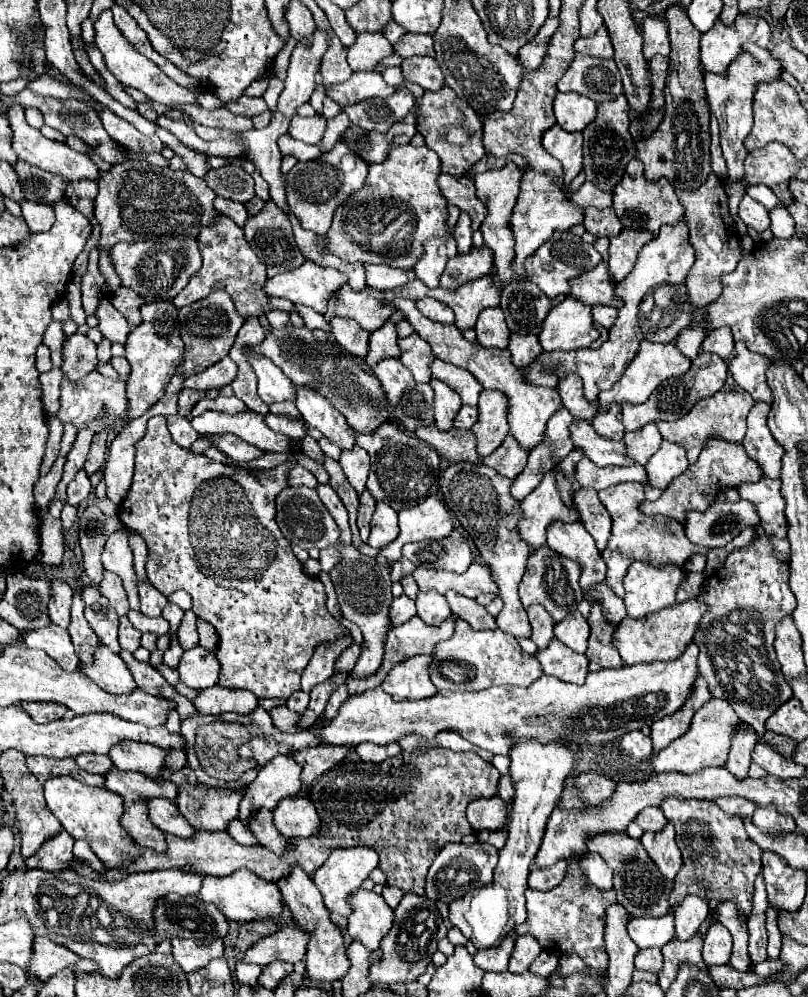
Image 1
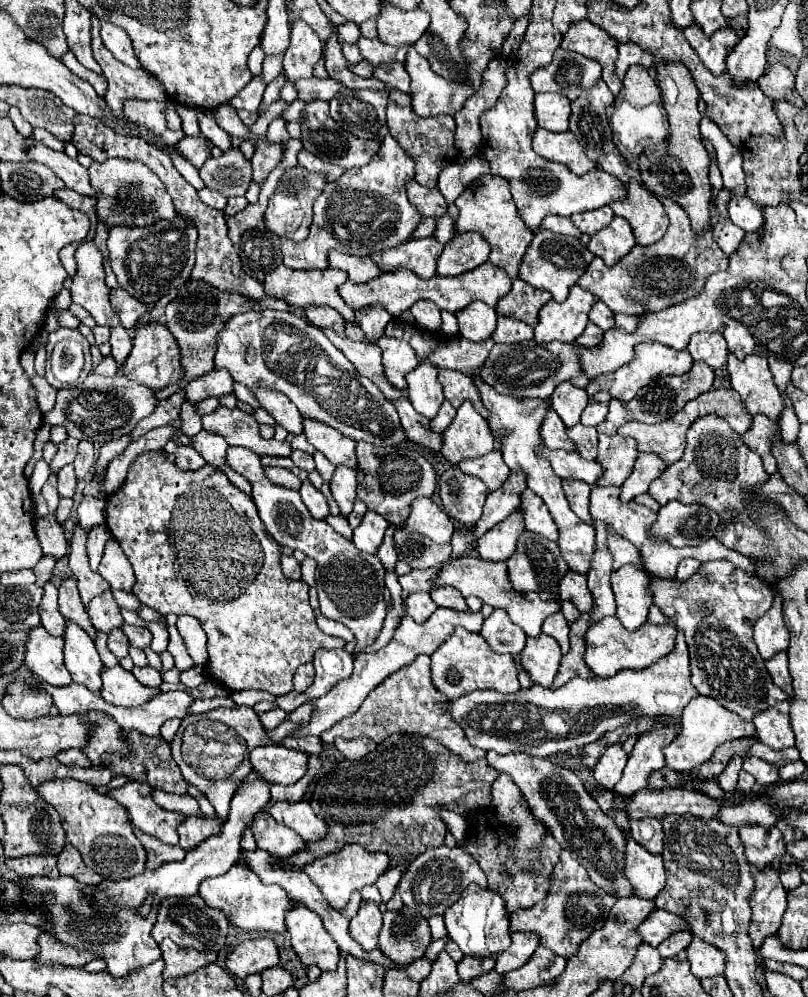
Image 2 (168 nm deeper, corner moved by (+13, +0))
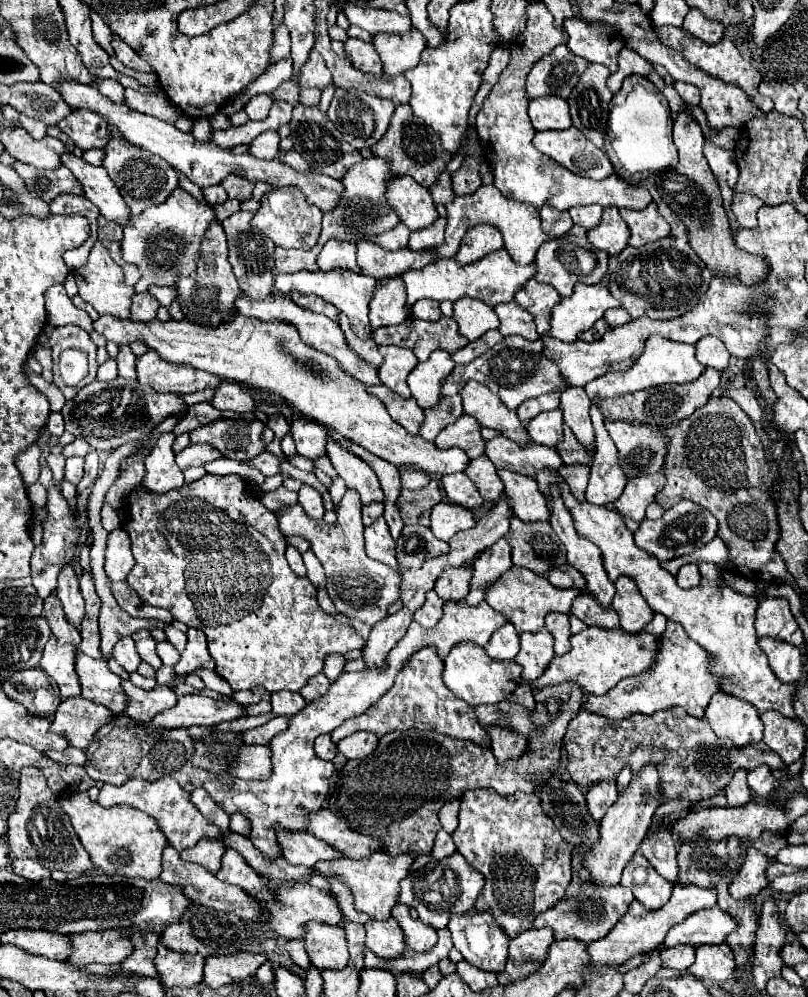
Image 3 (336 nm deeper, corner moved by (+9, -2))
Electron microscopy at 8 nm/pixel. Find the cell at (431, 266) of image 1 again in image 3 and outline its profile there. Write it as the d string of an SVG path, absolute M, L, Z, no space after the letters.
M371 241L357 243L357 261L361 263L363 275L373 279L387 279L401 275L401 271L421 269L433 261L437 261L437 251L385 251Z

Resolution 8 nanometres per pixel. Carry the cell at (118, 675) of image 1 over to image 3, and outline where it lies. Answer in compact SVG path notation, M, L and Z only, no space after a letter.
M129 679L123 681L123 691L127 695L127 707L125 707L125 715L129 715L131 719L145 723L149 719L153 719L153 715L171 709L177 703L177 695L171 687L155 687L151 691L145 691L141 687L135 687Z

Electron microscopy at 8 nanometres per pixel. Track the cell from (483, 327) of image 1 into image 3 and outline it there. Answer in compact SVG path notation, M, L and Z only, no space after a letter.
M471 297L459 299L455 303L453 319L459 325L461 335L465 335L469 341L477 341L483 333L499 327L499 319L497 319L493 307L489 307L481 301L475 301Z

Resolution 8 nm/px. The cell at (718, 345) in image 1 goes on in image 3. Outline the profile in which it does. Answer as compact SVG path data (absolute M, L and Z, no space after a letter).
M707 335L697 343L697 361L705 367L725 371L727 365L729 365L729 351L721 343L721 339L715 339L713 335Z

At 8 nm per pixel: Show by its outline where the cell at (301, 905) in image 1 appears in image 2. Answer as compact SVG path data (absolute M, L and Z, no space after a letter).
M297 905L289 911L285 923L291 935L291 947L303 965L317 965L321 971L337 967L339 947L325 931L317 913L309 911L305 905Z

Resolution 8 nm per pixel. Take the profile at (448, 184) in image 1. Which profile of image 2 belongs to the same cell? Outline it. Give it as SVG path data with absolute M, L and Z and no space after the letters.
M409 181L405 183L405 187L407 187L407 197L421 213L421 219L441 217L443 213L447 213L447 201L437 187L429 189L429 187L419 185L417 181Z

